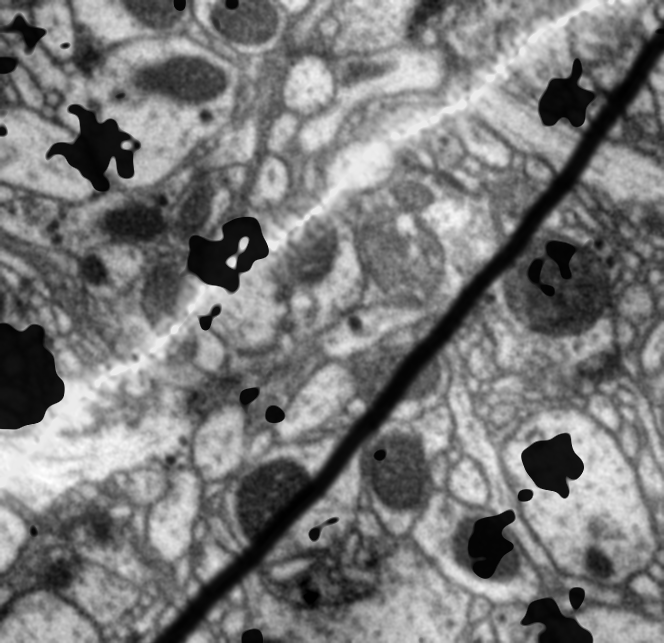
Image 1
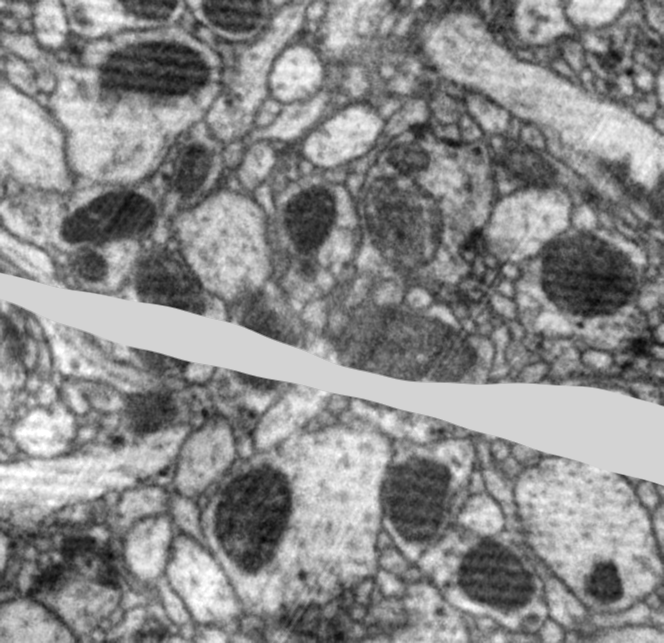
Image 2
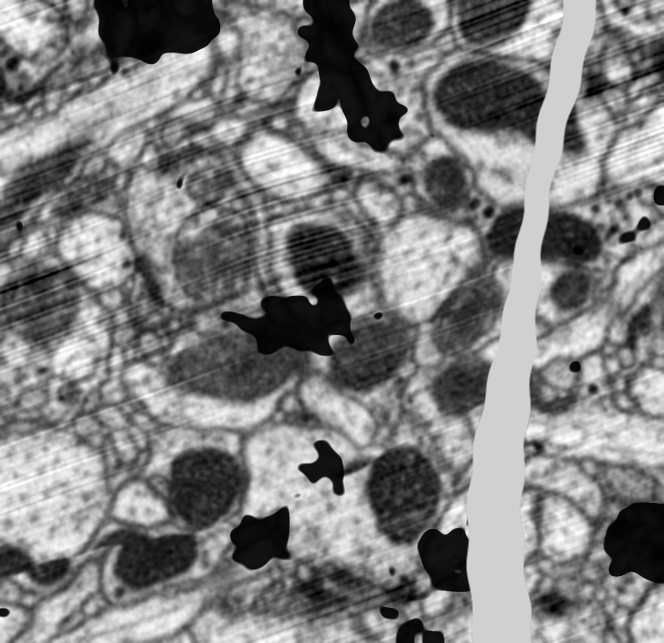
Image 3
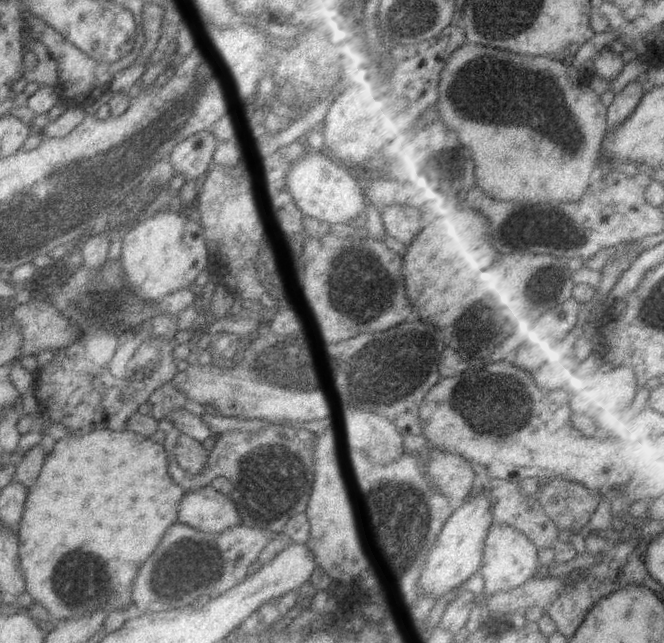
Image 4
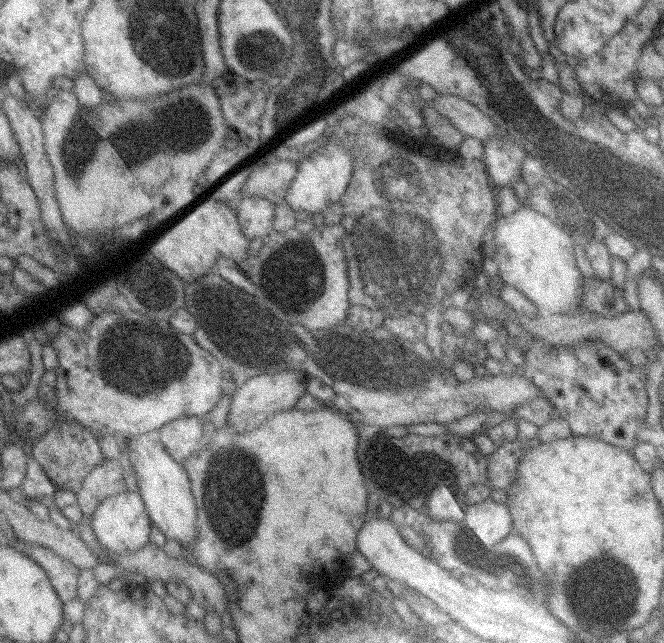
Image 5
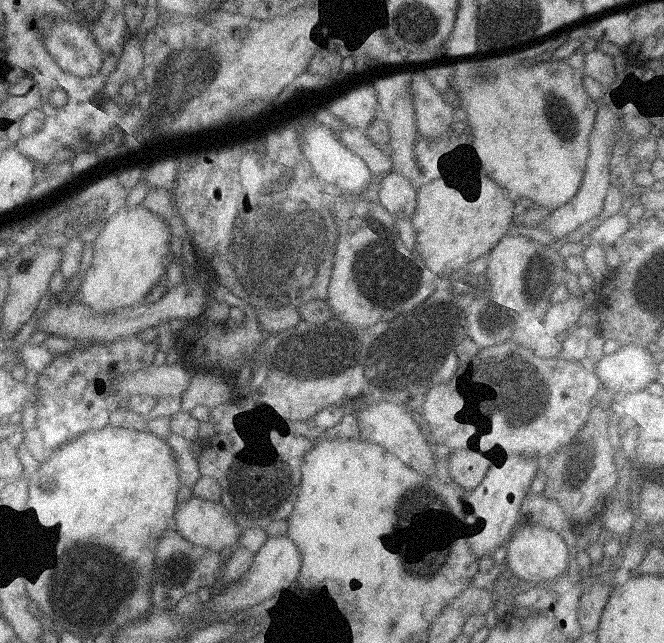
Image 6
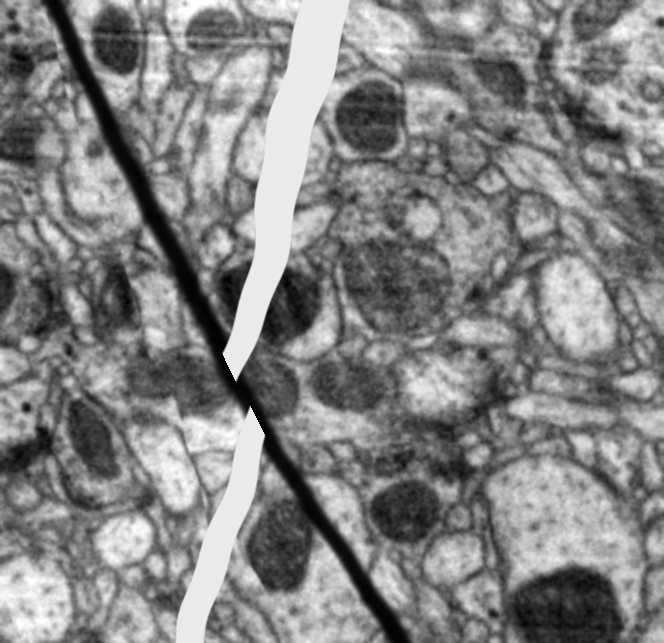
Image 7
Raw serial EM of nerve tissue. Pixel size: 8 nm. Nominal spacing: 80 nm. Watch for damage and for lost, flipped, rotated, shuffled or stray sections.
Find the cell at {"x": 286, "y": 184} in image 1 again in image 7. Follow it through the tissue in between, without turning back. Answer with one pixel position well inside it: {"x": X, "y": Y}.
{"x": 218, "y": 243}

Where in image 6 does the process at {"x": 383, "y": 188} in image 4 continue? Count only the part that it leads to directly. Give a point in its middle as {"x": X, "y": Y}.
{"x": 379, "y": 161}

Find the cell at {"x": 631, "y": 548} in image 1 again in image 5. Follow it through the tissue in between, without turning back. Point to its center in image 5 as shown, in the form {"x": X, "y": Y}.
{"x": 588, "y": 509}

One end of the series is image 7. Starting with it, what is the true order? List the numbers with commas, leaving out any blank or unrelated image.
7, 6, 5, 4, 3, 2, 1

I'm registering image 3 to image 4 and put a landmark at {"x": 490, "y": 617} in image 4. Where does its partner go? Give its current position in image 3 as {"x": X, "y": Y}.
{"x": 555, "y": 596}

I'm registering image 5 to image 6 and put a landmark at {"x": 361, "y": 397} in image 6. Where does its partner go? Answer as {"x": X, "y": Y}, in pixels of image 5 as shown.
{"x": 291, "y": 376}

